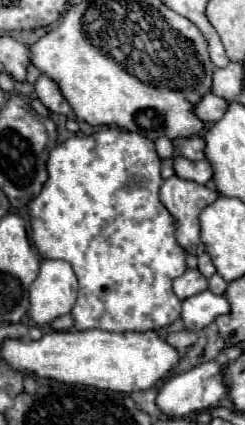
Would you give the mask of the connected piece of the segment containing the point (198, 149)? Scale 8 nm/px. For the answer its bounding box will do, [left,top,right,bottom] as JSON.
[172,135,204,161]

